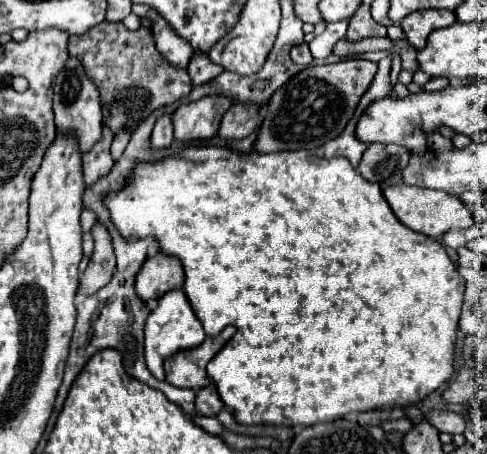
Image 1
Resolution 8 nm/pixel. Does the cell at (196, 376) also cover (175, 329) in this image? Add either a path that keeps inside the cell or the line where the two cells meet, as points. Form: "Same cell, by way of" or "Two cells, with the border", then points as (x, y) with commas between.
Two cells, with the border (165, 381), (164, 360), (171, 358), (182, 350), (197, 348), (204, 342), (207, 336)

